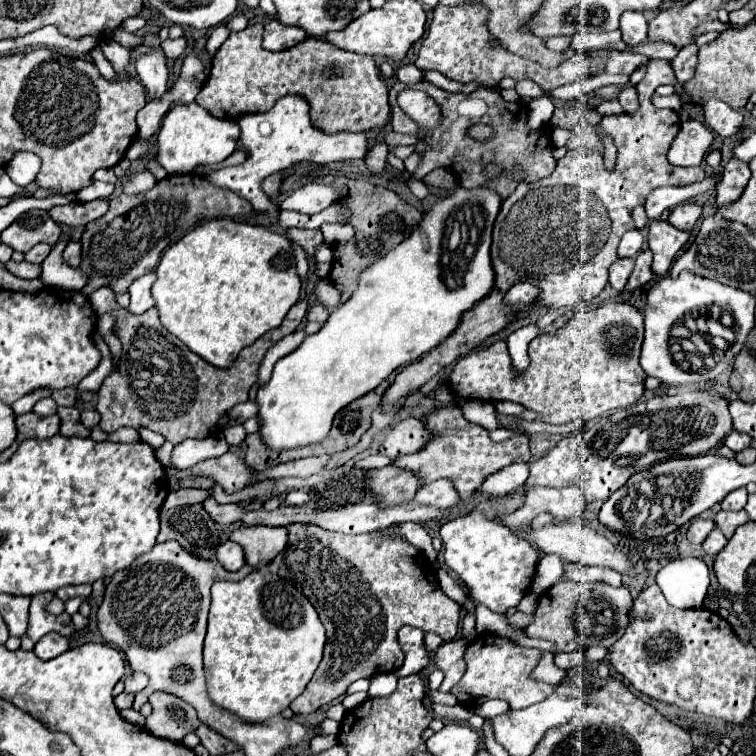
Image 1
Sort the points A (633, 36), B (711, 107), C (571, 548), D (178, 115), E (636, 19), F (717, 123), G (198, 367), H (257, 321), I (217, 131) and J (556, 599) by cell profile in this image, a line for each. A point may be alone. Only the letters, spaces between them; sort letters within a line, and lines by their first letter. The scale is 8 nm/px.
A E
B F
C
D I
G
H
J

